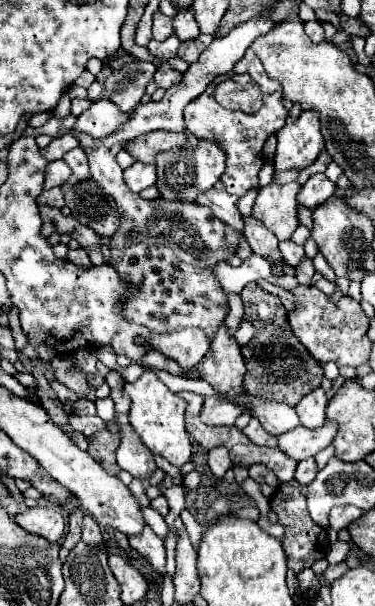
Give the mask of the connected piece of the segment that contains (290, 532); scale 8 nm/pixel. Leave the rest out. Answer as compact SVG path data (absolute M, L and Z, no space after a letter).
M279 483L273 497L271 497L271 509L277 515L277 521L285 527L285 537L283 537L283 549L287 553L287 563L289 569L299 575L305 567L311 567L315 561L323 559L329 551L329 537L323 527L317 529L317 525L311 521L309 511L307 511L307 499L301 493L301 489L295 483Z

